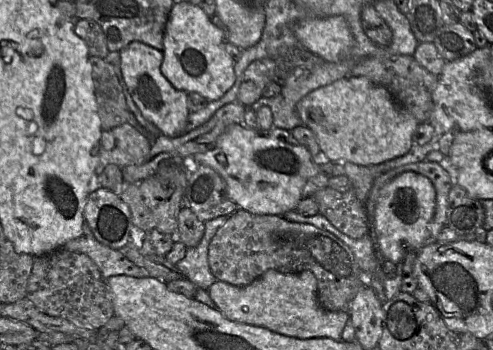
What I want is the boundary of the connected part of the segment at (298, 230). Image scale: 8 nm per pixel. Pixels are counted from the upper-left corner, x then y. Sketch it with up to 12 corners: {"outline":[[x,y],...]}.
{"outline":[[238,208],[217,230],[217,281],[311,271],[347,311],[369,283],[352,249],[312,224]]}

